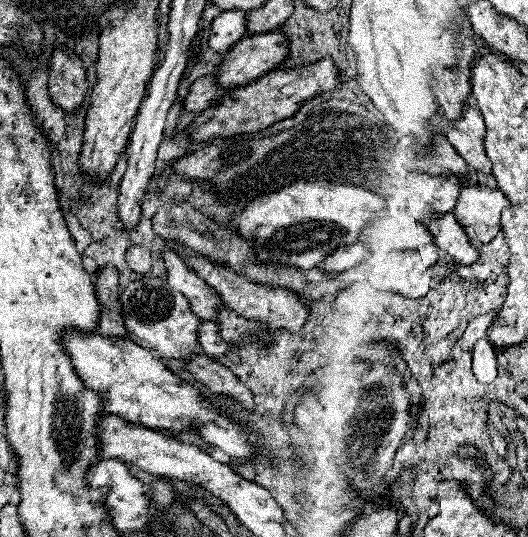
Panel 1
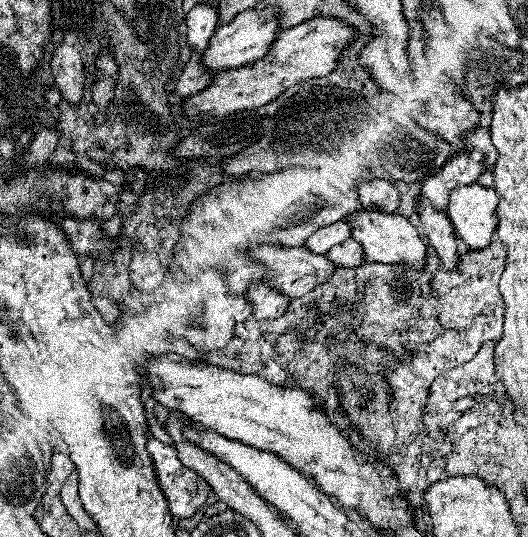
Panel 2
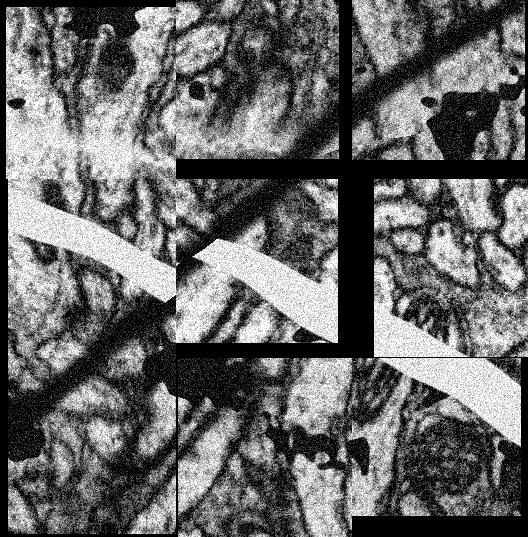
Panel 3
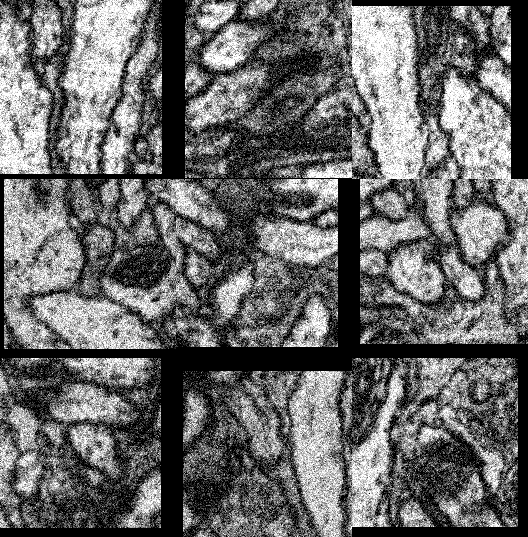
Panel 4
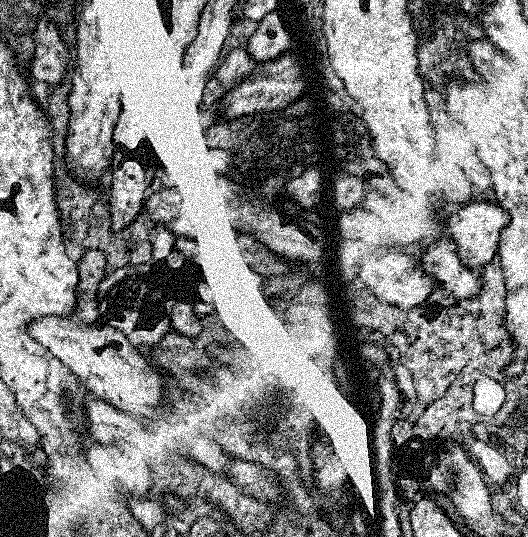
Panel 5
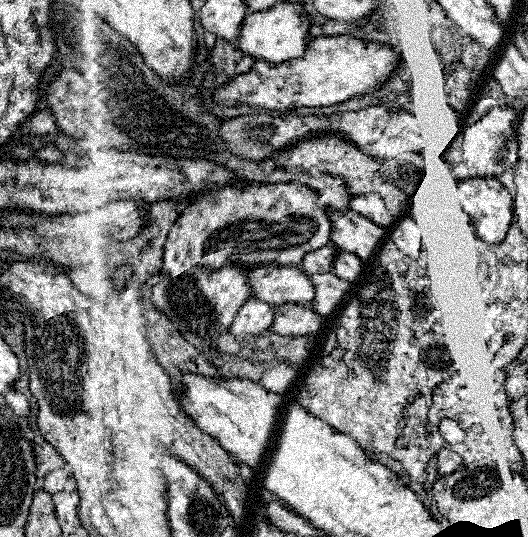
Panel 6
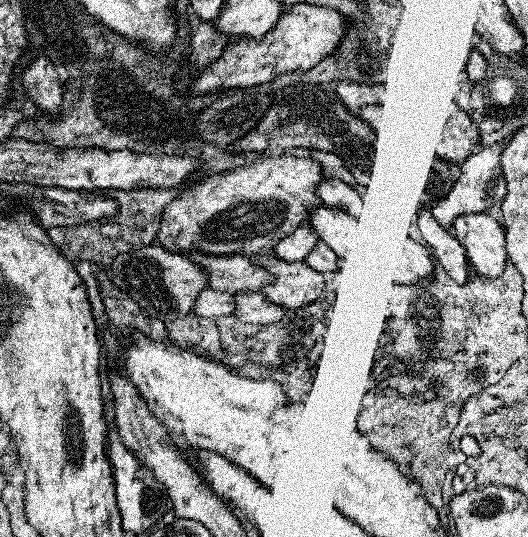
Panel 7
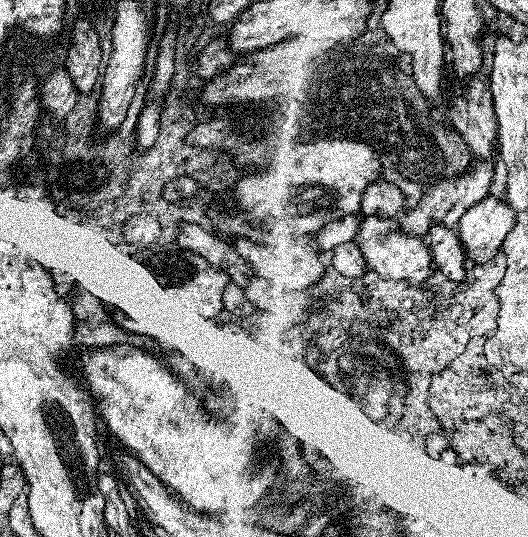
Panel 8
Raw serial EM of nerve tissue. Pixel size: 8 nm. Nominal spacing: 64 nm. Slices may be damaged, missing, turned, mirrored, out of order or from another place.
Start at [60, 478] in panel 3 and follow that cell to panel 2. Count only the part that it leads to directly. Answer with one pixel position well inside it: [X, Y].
[70, 495]

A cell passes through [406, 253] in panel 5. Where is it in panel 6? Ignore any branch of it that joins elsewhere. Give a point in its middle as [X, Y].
[353, 235]

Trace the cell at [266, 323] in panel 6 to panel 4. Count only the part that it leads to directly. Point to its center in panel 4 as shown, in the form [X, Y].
[178, 287]

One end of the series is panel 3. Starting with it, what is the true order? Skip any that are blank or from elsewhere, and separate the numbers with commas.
3, 4, 5, 1, 8, 2, 7, 6

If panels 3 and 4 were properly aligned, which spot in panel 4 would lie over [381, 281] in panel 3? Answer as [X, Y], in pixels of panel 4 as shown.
[319, 308]

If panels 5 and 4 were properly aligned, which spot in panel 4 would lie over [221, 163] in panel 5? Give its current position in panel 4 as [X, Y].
[200, 167]

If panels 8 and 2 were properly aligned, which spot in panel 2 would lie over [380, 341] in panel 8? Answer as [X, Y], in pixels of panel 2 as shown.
[377, 339]

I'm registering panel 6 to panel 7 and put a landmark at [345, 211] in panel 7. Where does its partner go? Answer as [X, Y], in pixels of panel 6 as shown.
[377, 225]

